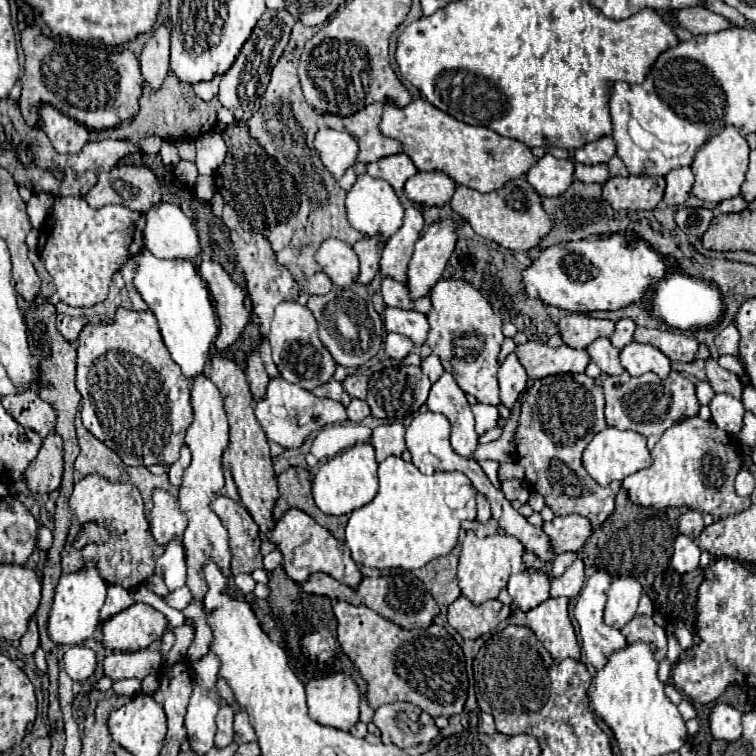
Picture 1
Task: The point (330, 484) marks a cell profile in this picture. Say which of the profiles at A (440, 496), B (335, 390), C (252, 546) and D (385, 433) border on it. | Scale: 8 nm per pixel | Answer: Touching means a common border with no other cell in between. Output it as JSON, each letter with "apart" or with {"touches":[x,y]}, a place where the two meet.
{"A":{"touches":[373,497]},"B":"apart","C":"apart","D":{"touches":[374,452]}}

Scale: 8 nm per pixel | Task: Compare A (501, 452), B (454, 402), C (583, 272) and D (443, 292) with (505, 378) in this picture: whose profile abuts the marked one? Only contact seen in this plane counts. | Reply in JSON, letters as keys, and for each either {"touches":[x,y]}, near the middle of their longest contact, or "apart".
{"A":{"touches":[515,402]},"B":"apart","C":"apart","D":{"touches":[498,384]}}

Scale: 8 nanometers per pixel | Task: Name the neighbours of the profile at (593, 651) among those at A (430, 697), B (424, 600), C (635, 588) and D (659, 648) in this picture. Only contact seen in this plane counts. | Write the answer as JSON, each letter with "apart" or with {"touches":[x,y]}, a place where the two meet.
{"A":"apart","B":"apart","C":{"touches":[604,608]},"D":{"touches":[623,635]}}

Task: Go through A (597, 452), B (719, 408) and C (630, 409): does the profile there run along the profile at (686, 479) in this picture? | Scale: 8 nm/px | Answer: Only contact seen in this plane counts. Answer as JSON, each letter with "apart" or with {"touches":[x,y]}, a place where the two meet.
{"A":{"touches":[641,469]},"B":{"touches":[722,429]},"C":{"touches":[671,426]}}

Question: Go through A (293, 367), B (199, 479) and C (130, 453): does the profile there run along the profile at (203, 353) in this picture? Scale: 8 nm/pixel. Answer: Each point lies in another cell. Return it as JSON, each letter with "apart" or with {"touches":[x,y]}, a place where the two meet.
{"A":"apart","B":{"touches":[196,376]},"C":{"touches":[166,348]}}

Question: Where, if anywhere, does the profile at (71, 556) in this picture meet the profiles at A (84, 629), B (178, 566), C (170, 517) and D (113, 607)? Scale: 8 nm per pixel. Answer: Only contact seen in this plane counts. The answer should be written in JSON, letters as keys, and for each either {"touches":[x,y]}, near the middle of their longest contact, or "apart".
{"A":{"touches":[96,567]},"B":{"touches":[157,559]},"C":{"touches":[151,532]},"D":{"touches":[119,584]}}

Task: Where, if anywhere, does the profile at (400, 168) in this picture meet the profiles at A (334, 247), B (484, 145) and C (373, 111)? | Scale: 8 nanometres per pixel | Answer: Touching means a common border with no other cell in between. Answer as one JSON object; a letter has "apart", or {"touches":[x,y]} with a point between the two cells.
{"A":"apart","B":{"touches":[411,160]},"C":{"touches":[385,156]}}

